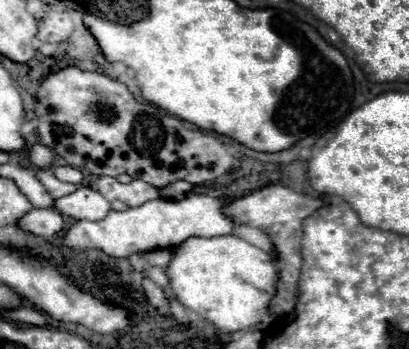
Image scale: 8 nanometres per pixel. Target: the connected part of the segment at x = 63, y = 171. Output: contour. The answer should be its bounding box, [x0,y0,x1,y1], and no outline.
[52,165,82,183]

